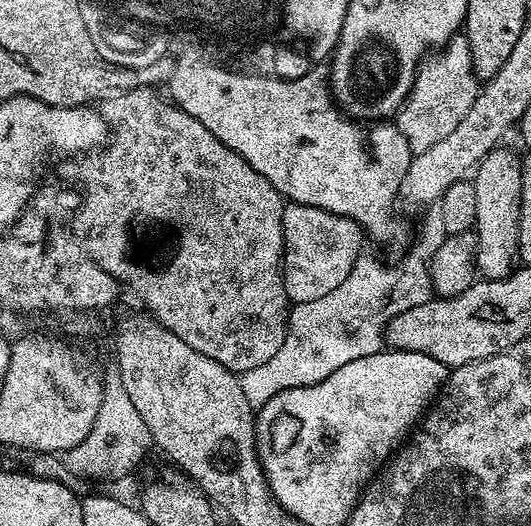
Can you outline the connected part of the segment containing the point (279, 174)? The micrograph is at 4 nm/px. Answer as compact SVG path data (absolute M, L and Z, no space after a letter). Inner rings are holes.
M206 60L179 61L175 65L168 83L174 105L188 112L188 116L196 116L216 140L228 144L228 148L252 164L272 188L282 193L283 199L351 218L362 227L369 241L371 238L374 242L394 242L401 236L402 226L394 219L394 202L396 206L412 151L397 125L386 120L366 125L347 116L335 102L328 82L318 82L318 78L294 82L277 76L265 78L262 74L250 74L254 72L235 72L222 64L213 65L209 66Z

